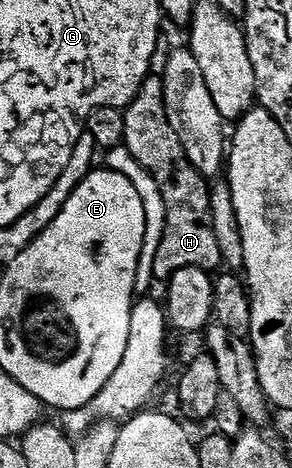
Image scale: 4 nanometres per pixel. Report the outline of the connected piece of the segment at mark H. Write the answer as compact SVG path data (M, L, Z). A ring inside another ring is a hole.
M151 74L143 82L139 94L124 109L125 142L123 147L131 150L135 162L159 182L159 200L167 214L167 226L163 230L163 242L159 242L159 254L155 254L153 279L168 281L184 268L202 268L212 273L213 268L221 268L223 261L219 254L219 241L215 239L215 226L211 222L210 185L206 177L191 166L179 142L179 134L171 130L171 122L165 109L165 81L160 75Z

